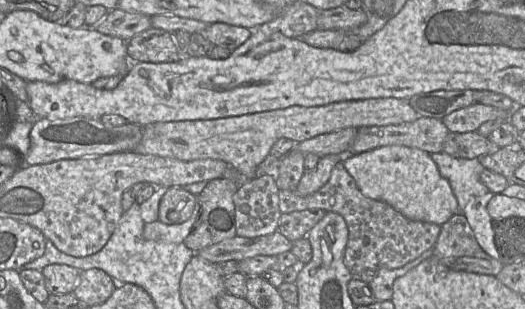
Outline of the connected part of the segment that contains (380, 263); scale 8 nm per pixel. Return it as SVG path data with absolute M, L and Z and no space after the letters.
M341 162L333 167L327 183L313 194L299 196L295 191L279 190L278 196L281 214L322 209L343 217L348 229L343 261L352 277L366 269L400 268L433 249L440 234L439 225L408 219L385 202L364 196Z

